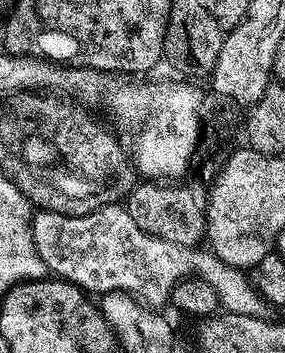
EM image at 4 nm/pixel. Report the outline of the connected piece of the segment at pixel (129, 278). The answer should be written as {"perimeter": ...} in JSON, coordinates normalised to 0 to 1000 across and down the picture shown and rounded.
{"perimeter":[[[354,578],[284,615],[130,601],[112,618],[112,674],[172,776],[249,796],[323,836],[411,819],[460,830],[509,867],[554,875],[600,850],[607,816],[632,796],[702,779],[730,810],[747,805],[747,742],[761,734],[751,717],[526,669],[470,632],[432,578]]]}

